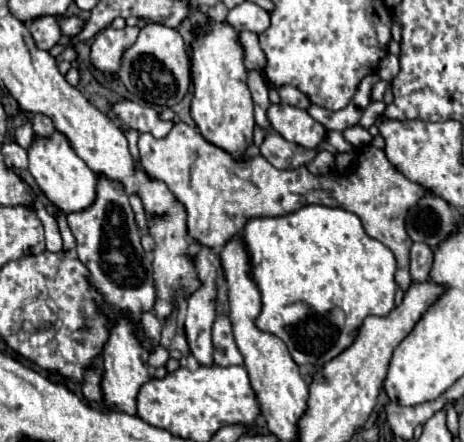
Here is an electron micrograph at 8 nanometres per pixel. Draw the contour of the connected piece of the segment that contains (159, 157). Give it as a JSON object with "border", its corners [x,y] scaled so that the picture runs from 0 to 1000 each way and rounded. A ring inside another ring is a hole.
{"border":[[[386,276],[364,308],[338,317],[325,303],[300,308],[304,380],[338,407],[351,407],[377,448],[403,471],[403,525],[450,561],[481,561],[511,534],[528,502],[550,489],[614,489],[662,462],[696,462],[739,471],[774,489],[787,525],[825,548],[856,584],[851,638],[877,661],[886,647],[881,624],[881,561],[886,538],[873,520],[877,475],[925,439],[907,416],[873,403],[808,330],[787,330],[769,353],[769,385],[756,394],[700,394],[675,398],[657,376],[636,385],[597,385],[567,353],[511,362],[481,335],[446,321],[429,294]]]}

